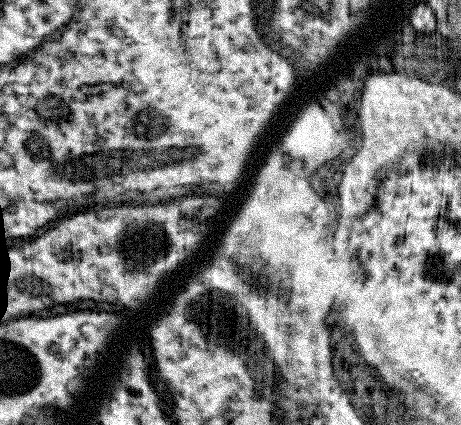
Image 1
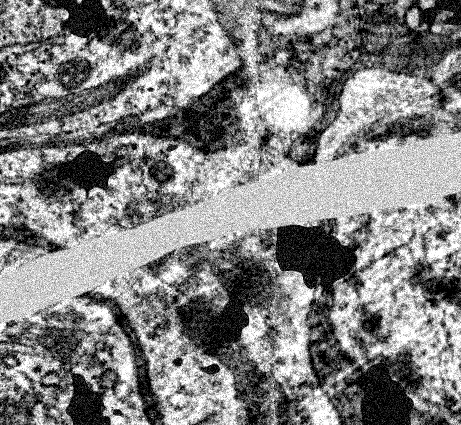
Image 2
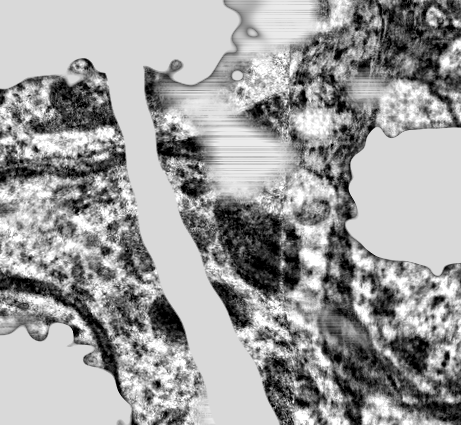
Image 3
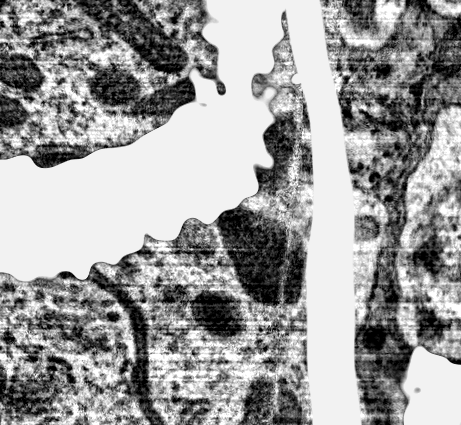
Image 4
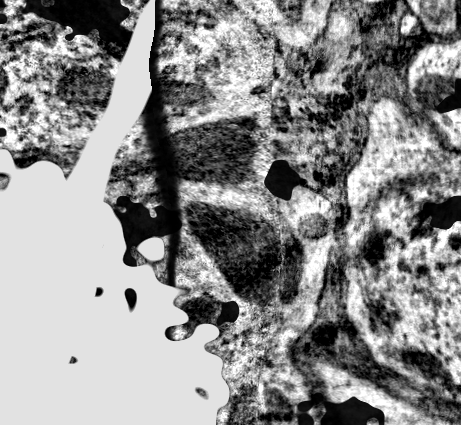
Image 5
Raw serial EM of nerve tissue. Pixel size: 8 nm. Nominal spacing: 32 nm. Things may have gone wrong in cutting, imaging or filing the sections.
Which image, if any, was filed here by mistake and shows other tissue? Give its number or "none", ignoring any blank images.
none

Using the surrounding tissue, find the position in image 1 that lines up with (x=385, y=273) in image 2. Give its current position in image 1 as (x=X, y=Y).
(x=394, y=263)

